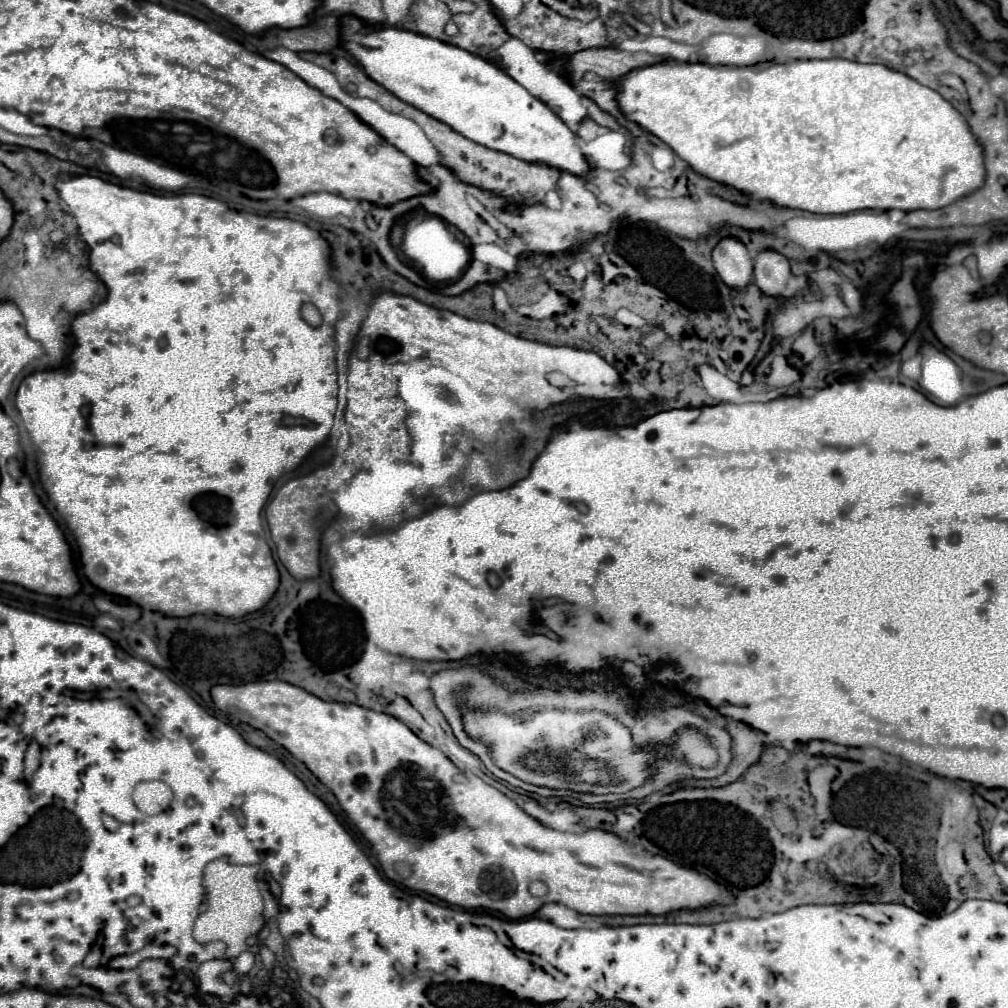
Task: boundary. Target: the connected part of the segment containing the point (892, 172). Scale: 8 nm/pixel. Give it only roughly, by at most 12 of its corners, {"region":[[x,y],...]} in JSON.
{"region":[[877,63],[653,65],[627,119],[779,207],[939,209],[983,149]]}

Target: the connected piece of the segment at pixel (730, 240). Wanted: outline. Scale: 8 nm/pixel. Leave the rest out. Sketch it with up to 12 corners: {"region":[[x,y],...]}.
{"region":[[735,237],[711,251],[719,277],[743,289],[753,259]]}

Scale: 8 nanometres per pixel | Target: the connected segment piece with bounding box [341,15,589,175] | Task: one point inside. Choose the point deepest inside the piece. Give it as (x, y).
(477, 99)

